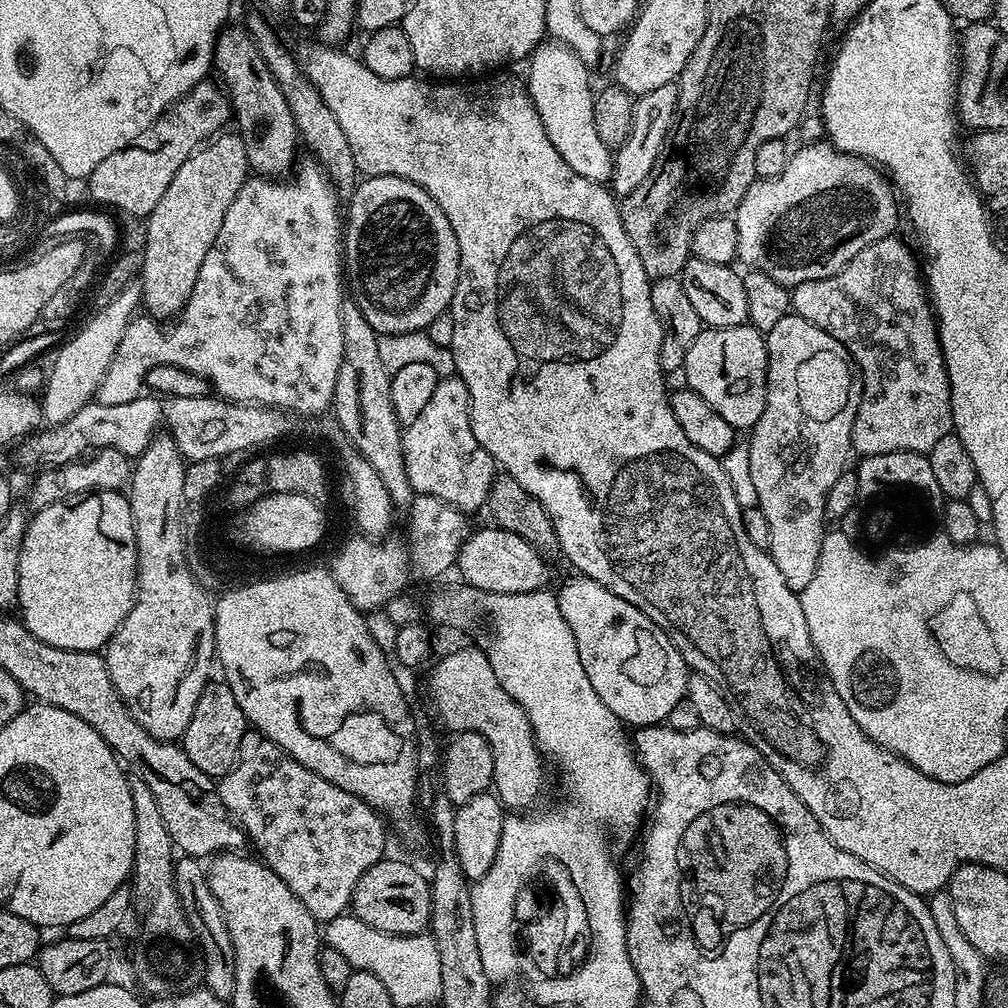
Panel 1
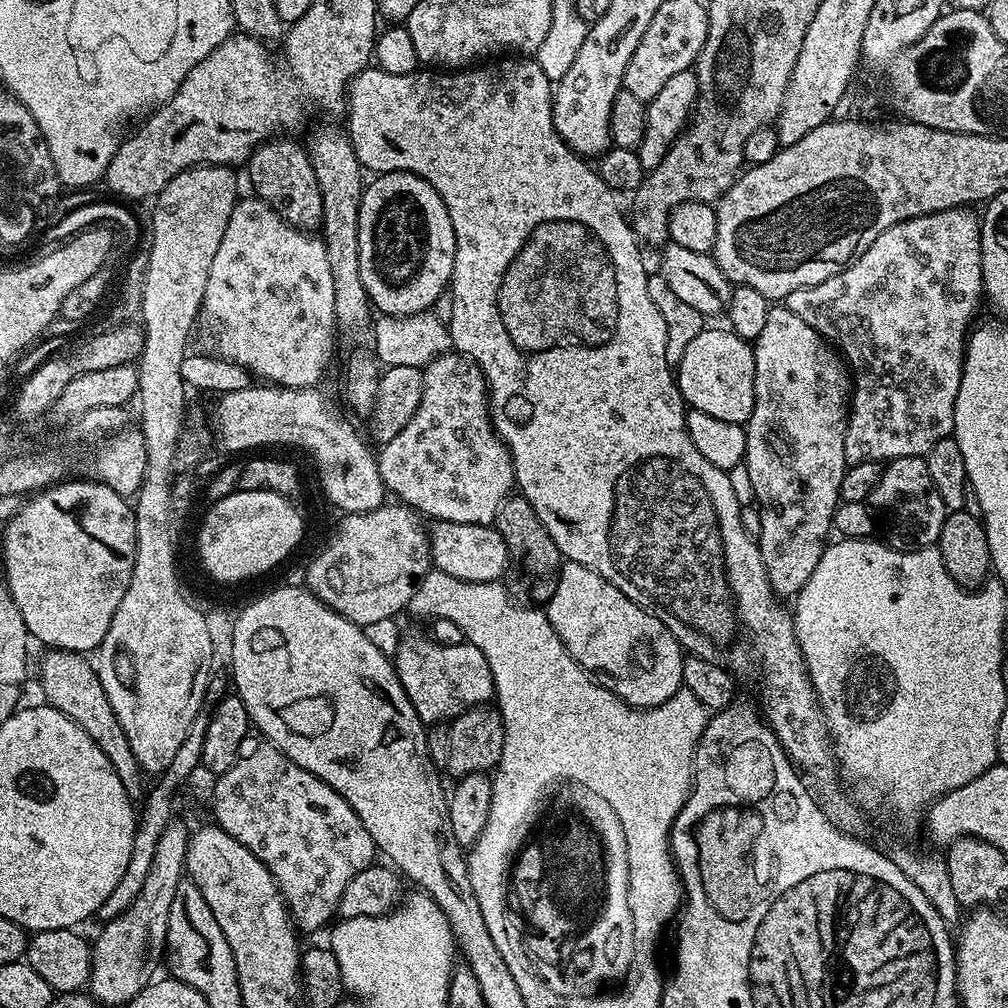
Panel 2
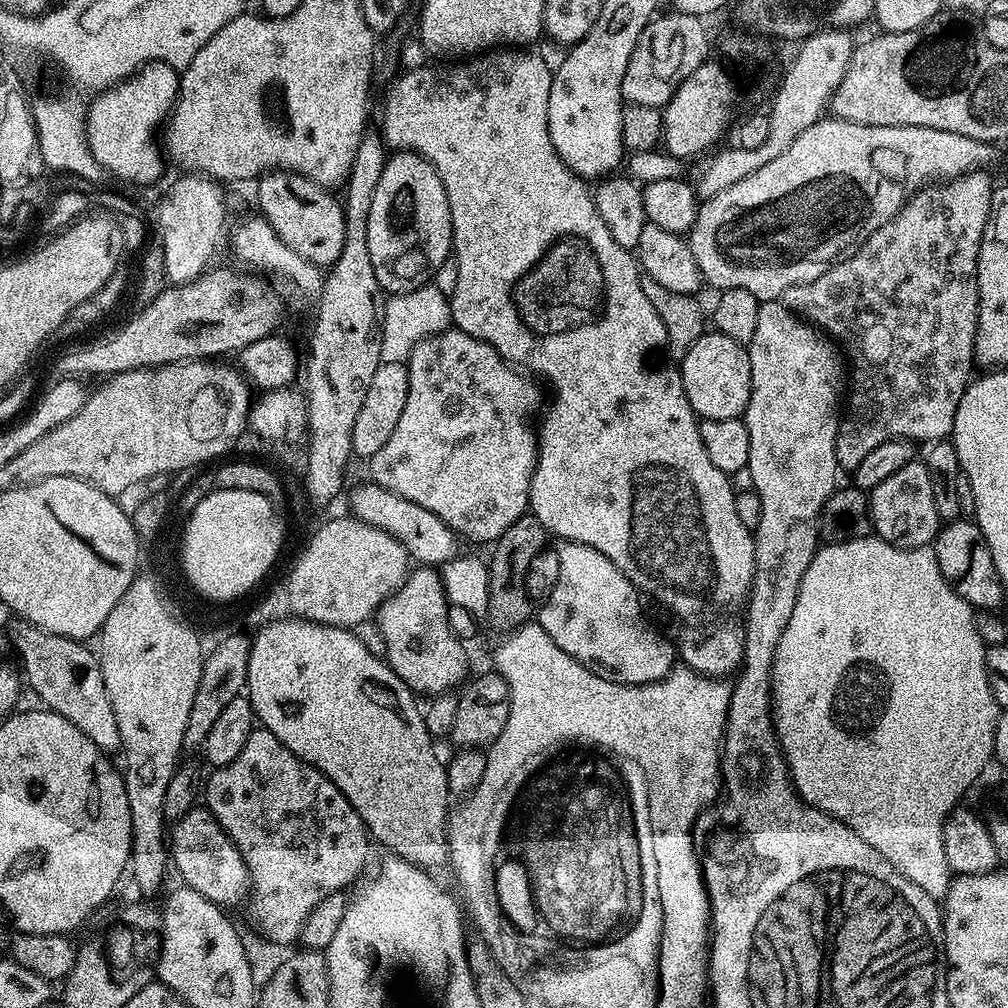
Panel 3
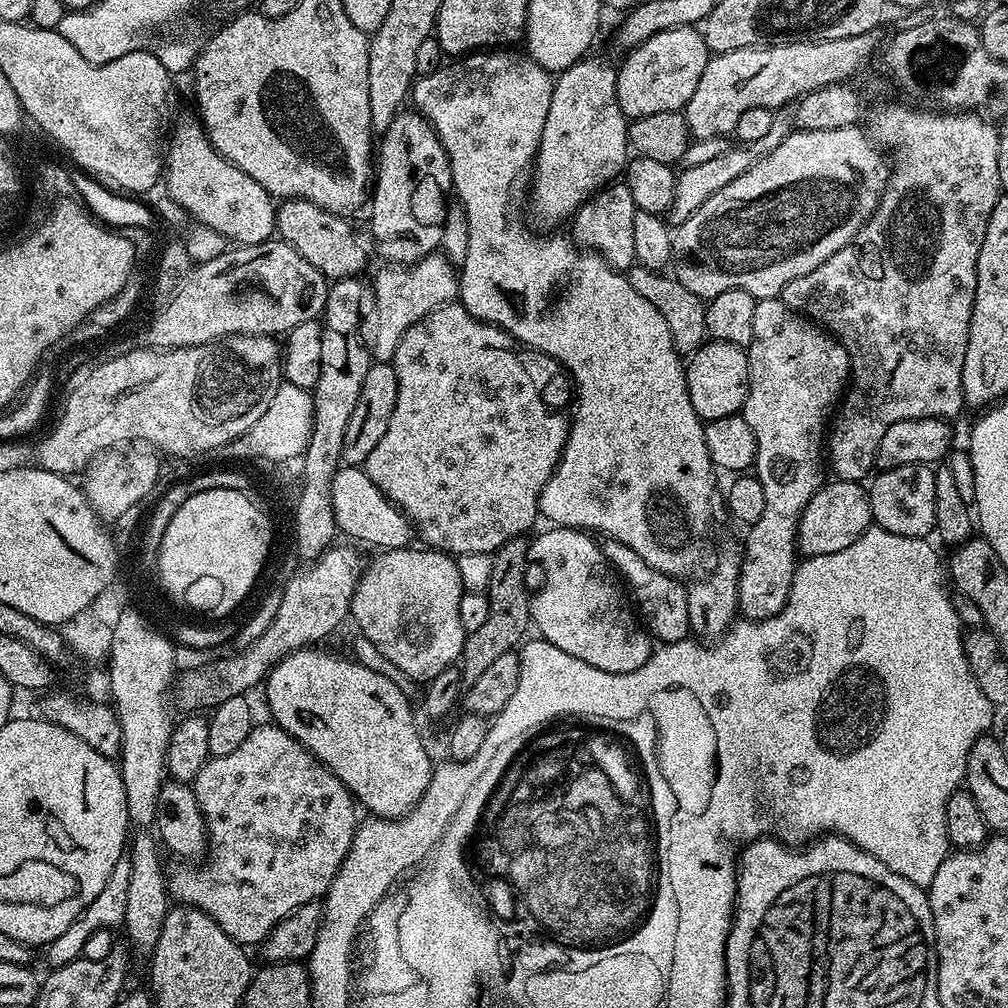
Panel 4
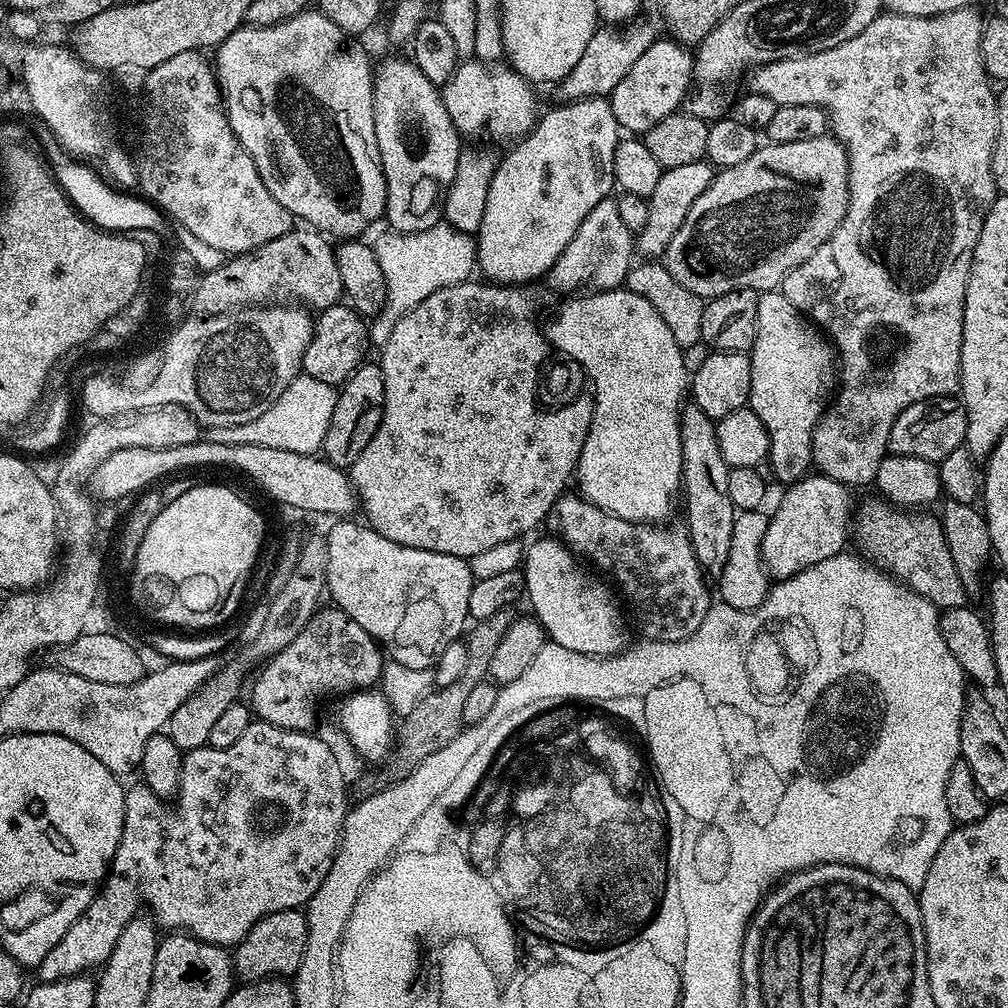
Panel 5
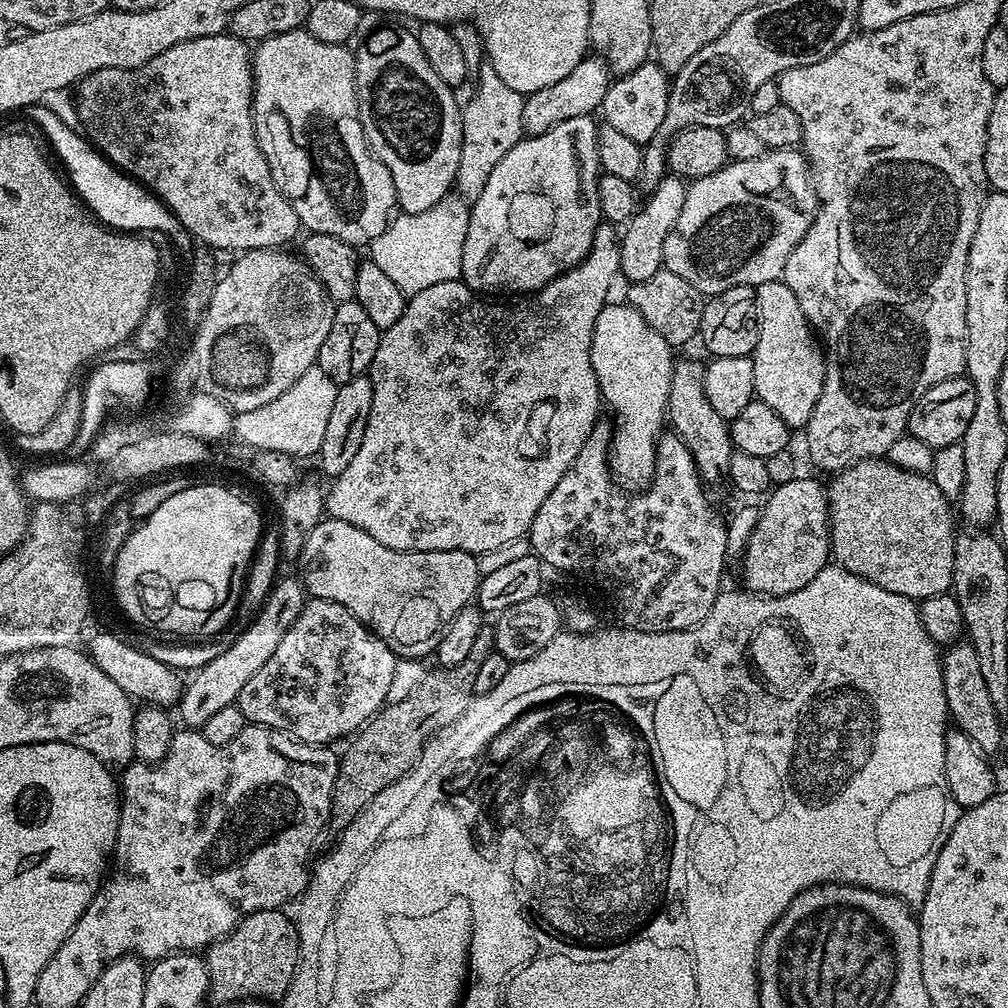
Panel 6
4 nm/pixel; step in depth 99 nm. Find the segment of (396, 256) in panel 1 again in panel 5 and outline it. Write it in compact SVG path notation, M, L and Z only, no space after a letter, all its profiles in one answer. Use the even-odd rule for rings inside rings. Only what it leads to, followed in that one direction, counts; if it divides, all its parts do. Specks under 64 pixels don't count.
M411 59L388 60L377 67L372 81L372 97L374 98L374 134L376 135L376 151L380 154L380 165L384 168L386 178L386 206L384 216L388 220L388 228L406 233L430 230L441 223L444 196L447 188L454 180L455 170L462 155L462 137L456 131L450 114L446 114L446 106L441 89L418 70Z

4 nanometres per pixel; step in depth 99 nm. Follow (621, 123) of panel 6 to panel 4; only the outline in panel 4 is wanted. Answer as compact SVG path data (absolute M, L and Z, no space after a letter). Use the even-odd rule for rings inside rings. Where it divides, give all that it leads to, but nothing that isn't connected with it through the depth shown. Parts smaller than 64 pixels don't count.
M696 26L662 30L625 56L628 57L616 68L616 93L618 106L629 121L684 109L710 59L704 33Z

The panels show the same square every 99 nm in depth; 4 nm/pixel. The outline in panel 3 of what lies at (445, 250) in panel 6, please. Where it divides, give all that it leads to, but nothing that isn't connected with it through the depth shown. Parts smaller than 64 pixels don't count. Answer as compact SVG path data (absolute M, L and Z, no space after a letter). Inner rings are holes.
M432 282L423 284L420 288L415 288L409 292L397 292L387 297L388 301L382 304L382 319L378 324L378 335L380 337L380 359L383 362L398 362L399 364L407 361L409 354L422 342L431 336L437 336L440 332L448 331L452 324L452 305L450 298L442 294Z

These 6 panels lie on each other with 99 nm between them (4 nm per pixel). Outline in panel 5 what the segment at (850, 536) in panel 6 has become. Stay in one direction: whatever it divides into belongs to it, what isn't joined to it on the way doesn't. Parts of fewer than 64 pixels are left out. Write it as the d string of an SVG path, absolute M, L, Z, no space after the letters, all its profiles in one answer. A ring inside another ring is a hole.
M875 498L876 500L868 500L864 505L857 507L854 512L854 544L858 547L859 555L863 556L869 564L876 565L877 568L882 572L887 572L889 576L893 576L900 583L906 585L910 590L914 590L922 598L929 600L937 610L943 610L945 608L963 608L965 607L966 601L969 599L970 593L962 586L962 578L958 578L958 569L954 566L954 558L950 558L950 546L946 542L946 534L942 530L940 525L939 515L933 514L928 510L905 510L903 507L897 506L883 498Z

